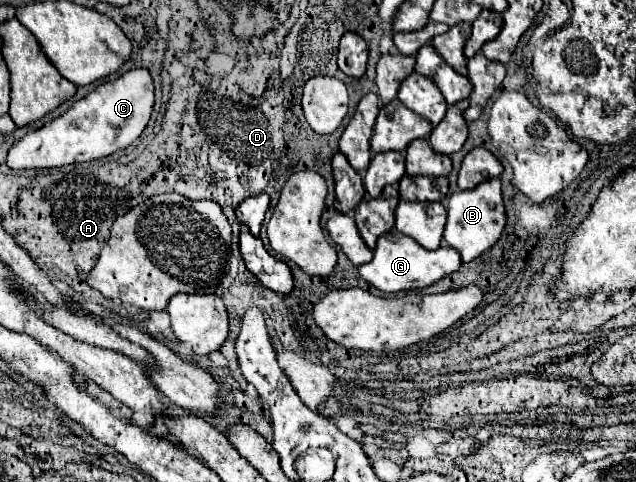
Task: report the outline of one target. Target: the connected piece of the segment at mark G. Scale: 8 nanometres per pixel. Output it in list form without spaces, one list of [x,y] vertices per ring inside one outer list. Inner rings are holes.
[[[392,229],[378,239],[376,249],[374,249],[374,259],[366,265],[360,265],[358,271],[376,289],[386,291],[386,293],[396,293],[402,289],[428,287],[428,285],[440,281],[444,275],[458,271],[460,265],[462,265],[462,259],[456,249],[440,247],[436,251],[428,251],[420,243],[416,243],[412,237]]]

